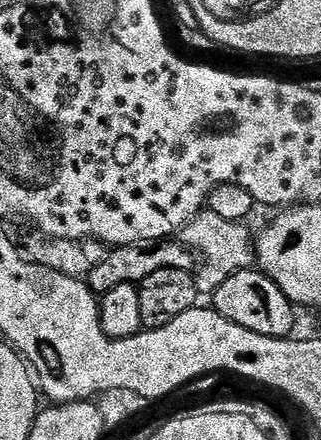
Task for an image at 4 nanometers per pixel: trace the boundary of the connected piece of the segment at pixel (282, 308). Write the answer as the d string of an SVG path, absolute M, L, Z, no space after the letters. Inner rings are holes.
M258 268L233 272L233 276L215 290L213 301L213 309L225 316L225 320L233 320L233 324L241 324L241 328L249 328L249 332L257 332L257 336L290 338L296 333L295 303L285 296L285 292L281 292L277 284L273 284L269 275Z

